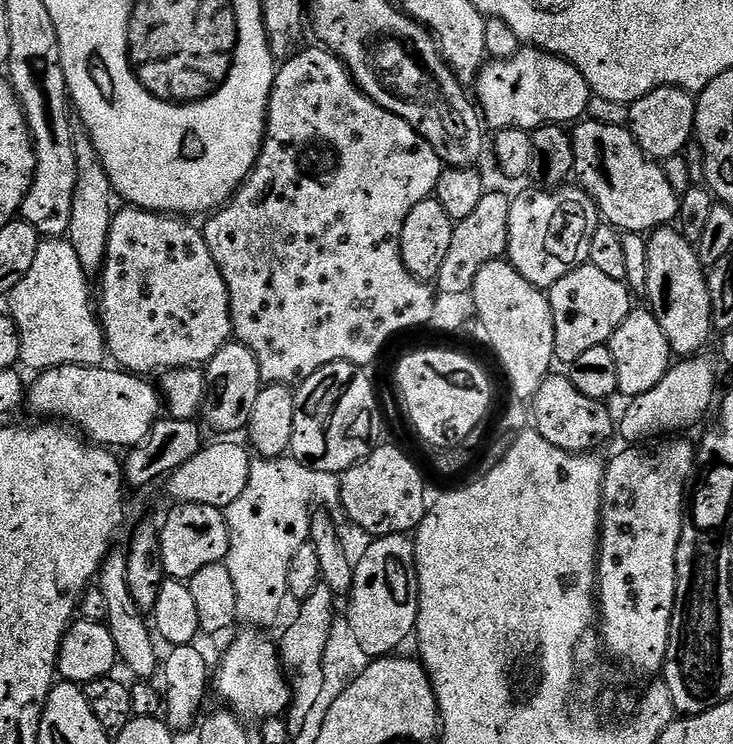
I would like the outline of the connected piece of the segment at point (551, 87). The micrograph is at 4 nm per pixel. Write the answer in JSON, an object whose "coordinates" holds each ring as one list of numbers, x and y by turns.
{"coordinates":[[531,46,521,47,520,52,508,60,489,59,476,77,474,96,483,123,492,130,531,130,543,124,568,126,587,113,588,103,593,98,586,78,582,78,580,71,569,60,551,56]]}

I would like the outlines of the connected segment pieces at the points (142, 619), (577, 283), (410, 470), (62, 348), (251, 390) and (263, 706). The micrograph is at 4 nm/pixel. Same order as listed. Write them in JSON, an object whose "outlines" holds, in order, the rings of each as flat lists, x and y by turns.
{"outlines":[[[113,551,105,560,104,567,101,568,98,577,98,587,102,592,102,598,106,598,106,610,108,611,106,623,110,634,114,638,119,663,123,667,125,664,141,681,151,681,153,679,152,675,155,672,157,675,158,672,158,656,156,660,157,641,154,639,149,617,138,606,138,602,134,602,134,594,130,594,128,558,123,551]],[[586,263,574,269,566,278,558,278,554,286,547,289,550,310,554,318,554,350,556,351,556,360,564,363,564,366,570,366,586,354,586,350,594,350,594,346,605,346,611,340,614,330,622,326,622,322,632,313,634,307,633,293,630,291,627,283,622,280,609,278,603,270,598,270,598,266]],[[387,446,375,448,375,450,372,451,360,464,355,464,354,467,348,469,347,472,340,476,340,497,342,498,343,515,348,515,362,531,369,532,369,537,372,538,379,538,382,536,402,536,415,533,416,529,419,528,421,522,424,520,424,515,427,514,430,507,429,497,424,497,424,476,418,469,416,469,415,462,412,461,402,449,387,448]],[[46,238,40,242,27,277,6,298,8,314,14,318,21,338,22,368,41,372,62,365,101,367,107,361,104,329,94,309,90,284,72,243,66,238]],[[229,342,214,354,214,358,208,361,206,365,206,375,208,378,208,398,204,402,202,409,203,419,208,419,210,423,217,424,224,432,236,432,247,429,250,422,250,414,254,414,254,405,258,403,258,394,262,387,260,378,260,367,258,358,254,350,250,350,244,344,239,342]],[[244,630,232,645,224,652,220,660,220,669,214,672,214,692,225,700,227,707,245,721,263,722,272,717,283,717,292,706,292,685,286,679,286,668,280,658,277,645,267,640,260,630]]]}

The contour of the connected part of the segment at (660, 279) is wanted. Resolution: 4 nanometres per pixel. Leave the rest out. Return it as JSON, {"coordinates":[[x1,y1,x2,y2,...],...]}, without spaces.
{"coordinates":[[665,226,657,228,647,237,648,243,648,269,646,270,646,298,648,298,650,311,658,318,662,326,662,334,670,342,673,353,677,357,687,358,695,356,708,344,708,335,714,332,712,327,712,299,708,289,706,269,700,263,699,251,680,232,675,232,675,227]]}

